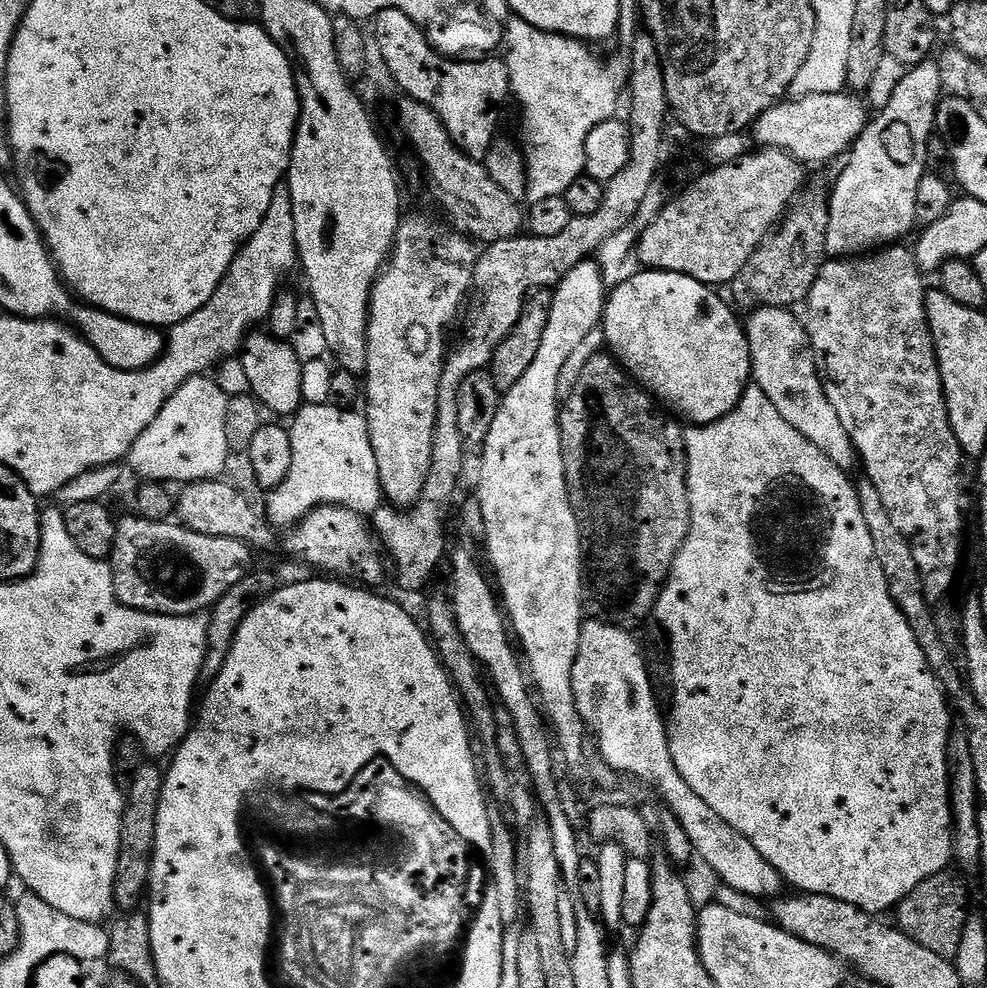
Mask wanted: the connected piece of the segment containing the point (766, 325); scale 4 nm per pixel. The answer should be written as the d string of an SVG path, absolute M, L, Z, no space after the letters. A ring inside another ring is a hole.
M761 306L746 320L748 349L752 355L752 375L755 387L768 395L770 402L780 409L782 418L805 436L834 466L845 470L857 467L858 453L852 445L838 410L830 406L830 398L824 393L824 382L820 378L818 357L812 352L812 341L808 339L805 321L795 316L788 308L769 308Z

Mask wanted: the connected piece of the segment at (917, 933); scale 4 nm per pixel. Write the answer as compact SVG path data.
M952 870L934 874L900 900L894 914L898 918L897 927L920 946L953 961L957 956L962 930L970 915L969 909L966 910L967 896L968 888L964 885L963 878L955 876Z

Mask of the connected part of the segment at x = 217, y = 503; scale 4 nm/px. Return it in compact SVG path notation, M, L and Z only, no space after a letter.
M204 480L189 483L183 487L184 492L178 496L178 516L179 519L193 532L206 534L210 537L230 537L235 540L242 540L249 547L258 549L268 548L275 544L277 545L278 536L273 530L275 528L261 513L252 506L252 501L247 495L242 494L238 490L234 490L231 486L227 486L221 480Z

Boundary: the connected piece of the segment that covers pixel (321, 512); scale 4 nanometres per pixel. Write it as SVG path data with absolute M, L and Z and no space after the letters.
M324 504L309 512L303 520L291 525L288 537L283 537L282 546L292 556L304 556L308 564L321 568L321 573L355 582L360 586L376 586L388 571L386 556L380 537L361 513L341 508L339 504Z

